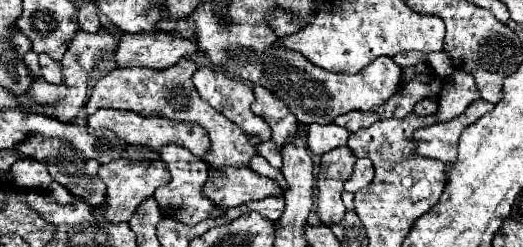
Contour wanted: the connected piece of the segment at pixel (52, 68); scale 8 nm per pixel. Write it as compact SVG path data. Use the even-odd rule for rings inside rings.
M45 53L39 55L39 65L41 65L41 77L49 83L61 83L61 63L53 61Z

